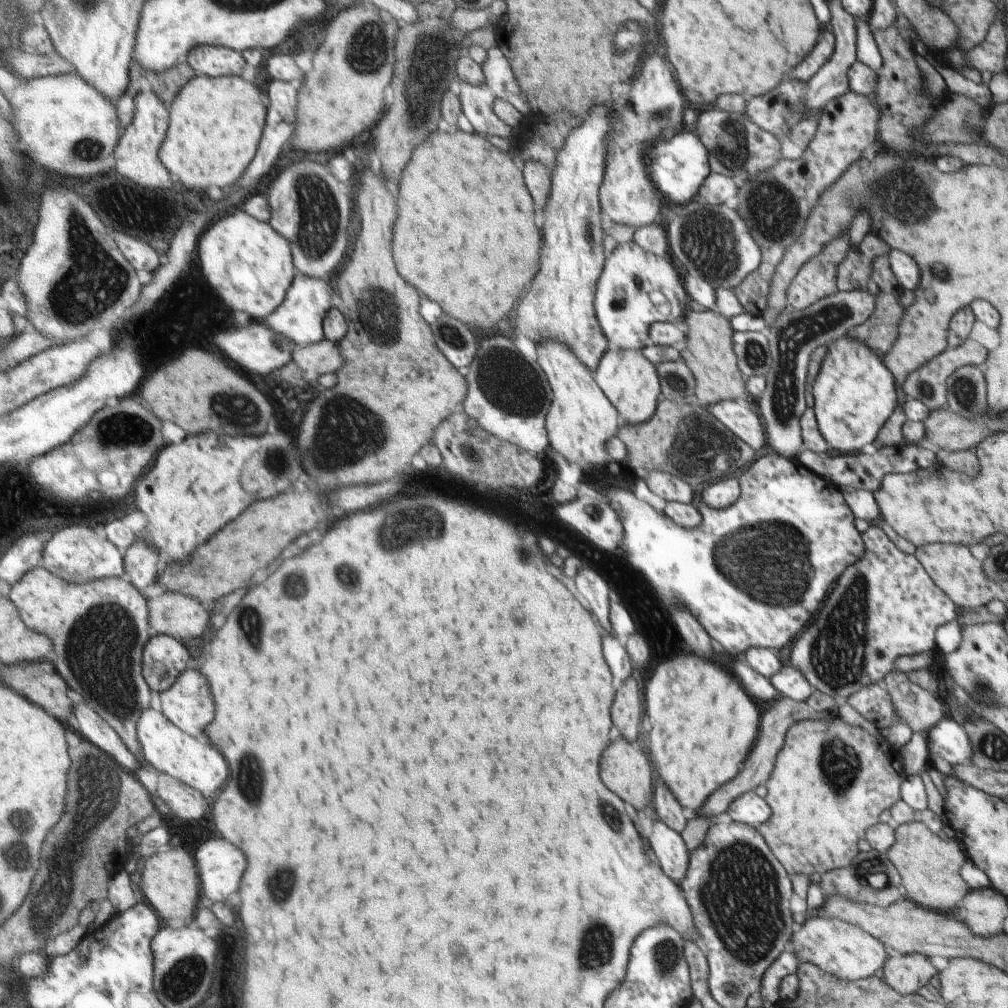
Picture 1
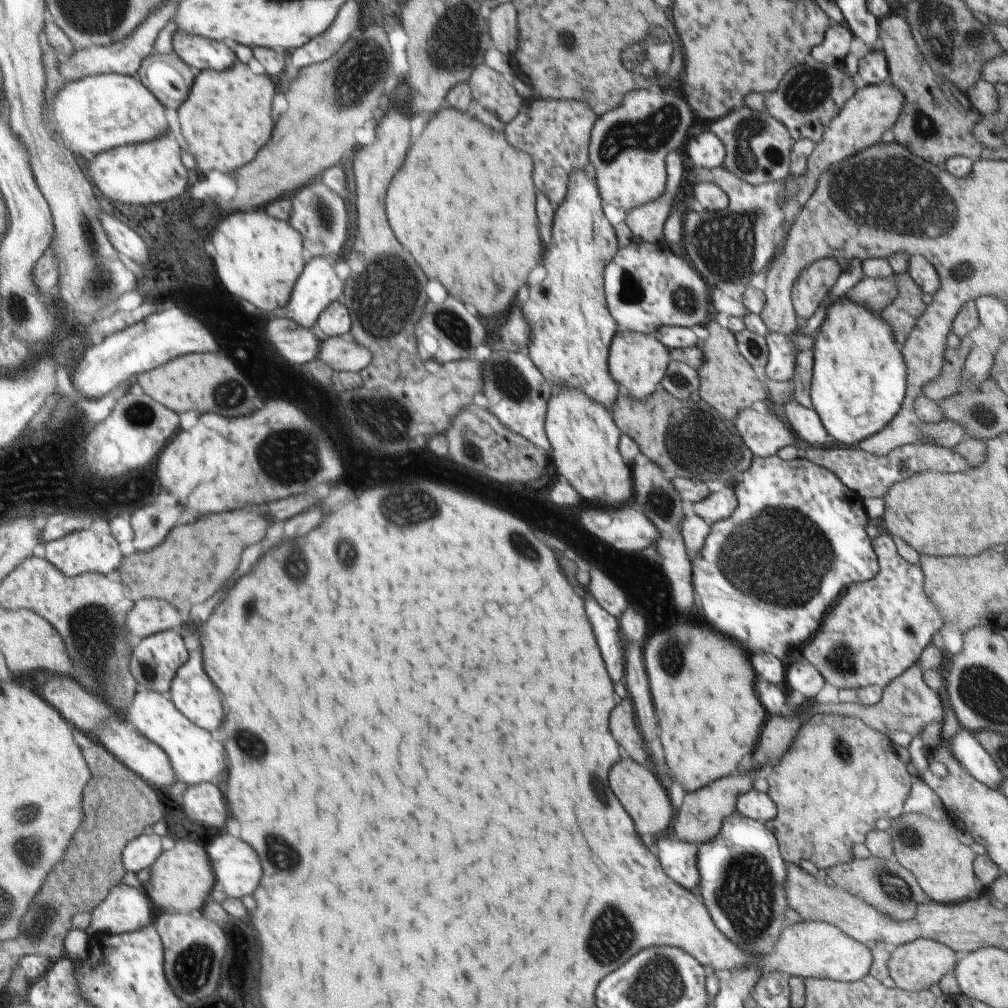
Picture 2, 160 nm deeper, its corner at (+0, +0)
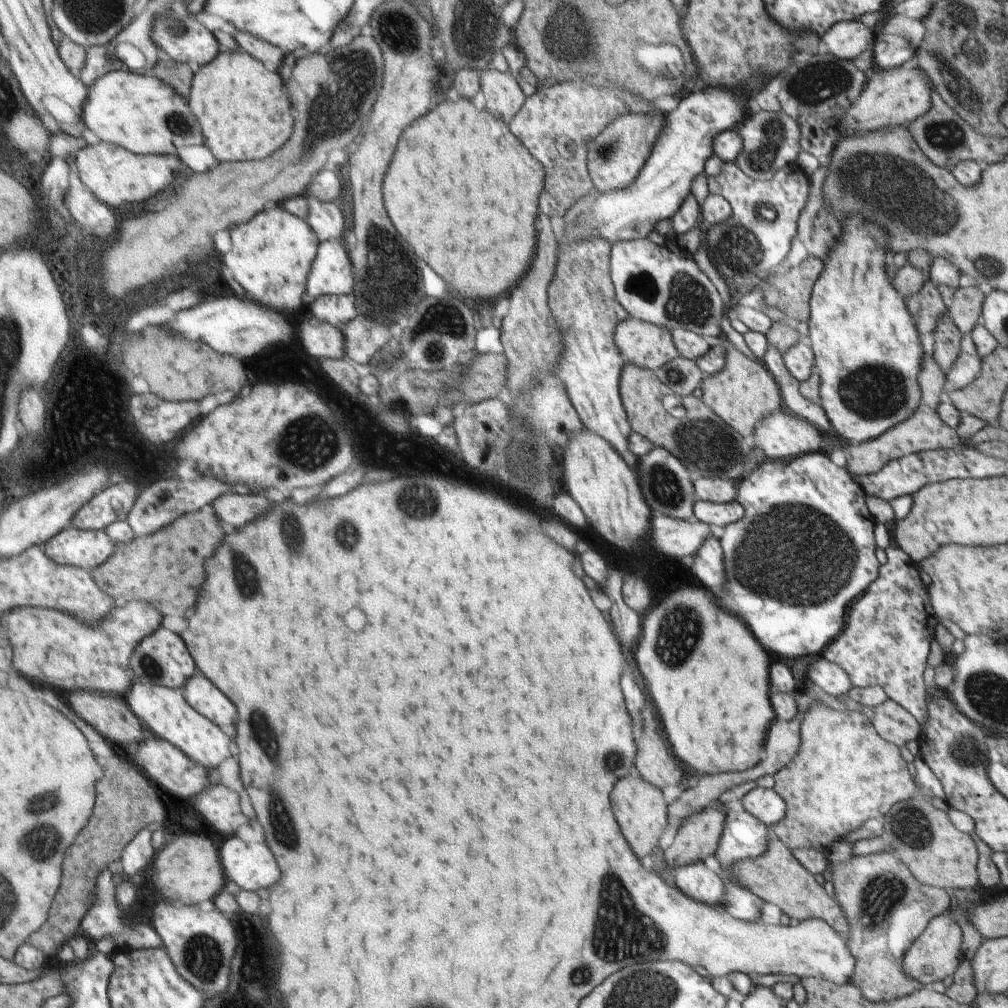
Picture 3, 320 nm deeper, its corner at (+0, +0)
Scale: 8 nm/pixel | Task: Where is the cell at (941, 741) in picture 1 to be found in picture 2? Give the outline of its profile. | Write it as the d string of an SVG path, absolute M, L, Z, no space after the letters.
M961 730L951 736L949 742L952 744L954 755L961 761L967 772L984 785L988 785L989 789L997 790L1004 776L973 736Z

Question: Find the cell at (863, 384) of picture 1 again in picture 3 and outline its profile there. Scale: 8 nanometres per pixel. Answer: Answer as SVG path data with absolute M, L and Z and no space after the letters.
M853 215L840 224L839 238L830 247L823 261L824 269L812 290L808 336L814 365L819 375L820 407L835 429L845 440L862 442L876 439L896 424L909 419L921 404L918 375L922 370L923 346L917 334L917 324L905 308L905 300L889 284L883 272L887 236L879 224Z

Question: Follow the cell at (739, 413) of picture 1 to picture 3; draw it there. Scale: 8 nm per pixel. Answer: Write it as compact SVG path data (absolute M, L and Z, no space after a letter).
M783 411L762 420L750 440L753 447L762 450L767 460L788 460L819 452L821 436L821 432L806 420Z

